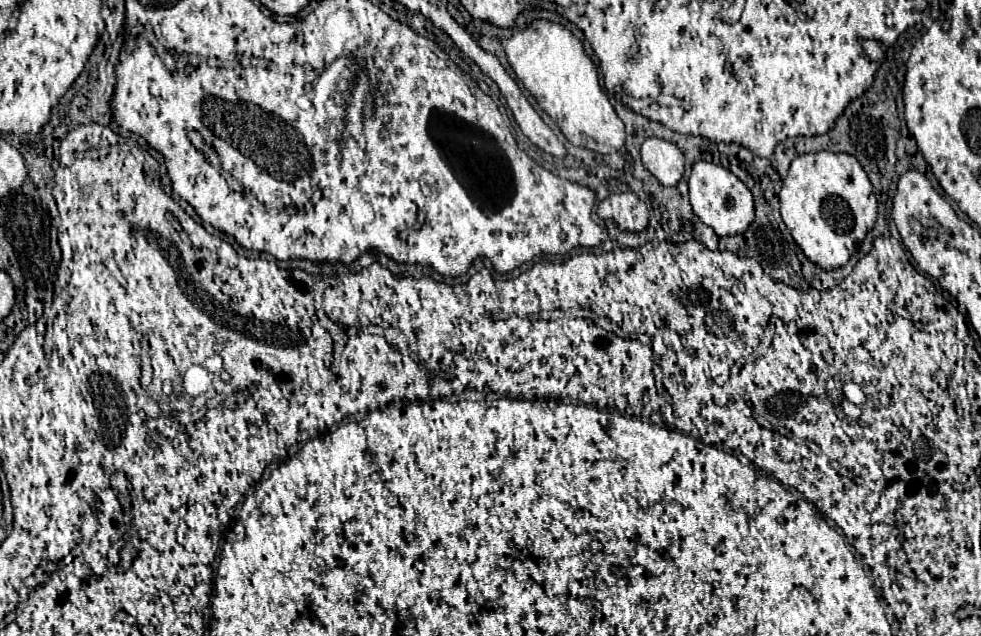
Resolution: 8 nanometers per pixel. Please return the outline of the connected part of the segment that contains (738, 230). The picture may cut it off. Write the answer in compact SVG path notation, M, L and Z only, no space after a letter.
M697 162L693 166L691 178L689 178L689 200L691 200L693 212L701 218L703 224L711 226L717 236L743 234L755 218L753 196L749 188L733 172L717 164Z

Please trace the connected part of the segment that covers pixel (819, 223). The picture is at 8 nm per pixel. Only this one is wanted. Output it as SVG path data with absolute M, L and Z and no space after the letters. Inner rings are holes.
M817 152L803 154L791 162L779 192L781 216L803 254L823 270L845 266L877 220L877 198L873 186L855 158L849 154Z

